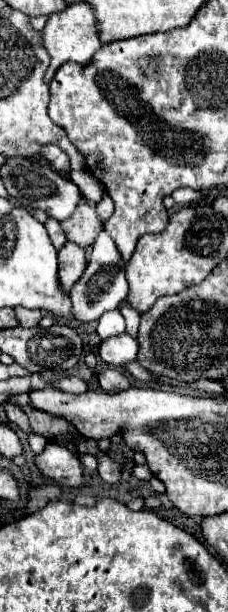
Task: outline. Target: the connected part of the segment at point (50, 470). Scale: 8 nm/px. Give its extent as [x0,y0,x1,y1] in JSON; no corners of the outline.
[35,443,85,487]

